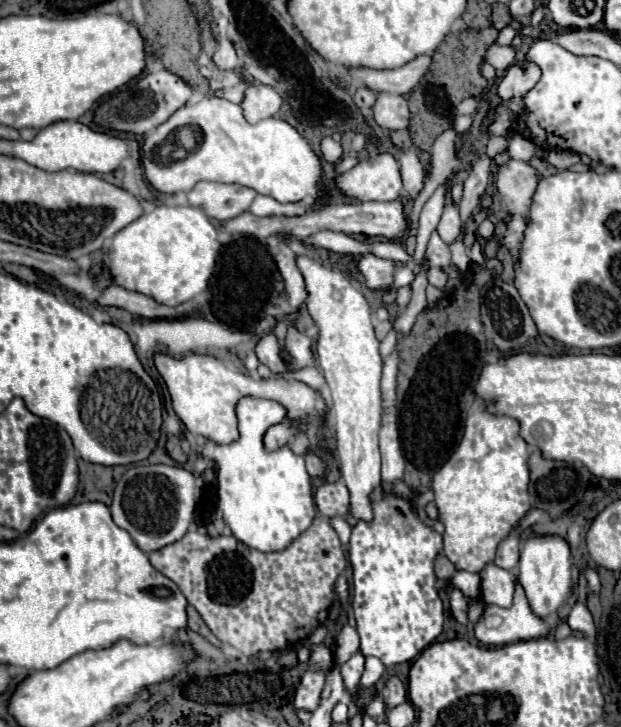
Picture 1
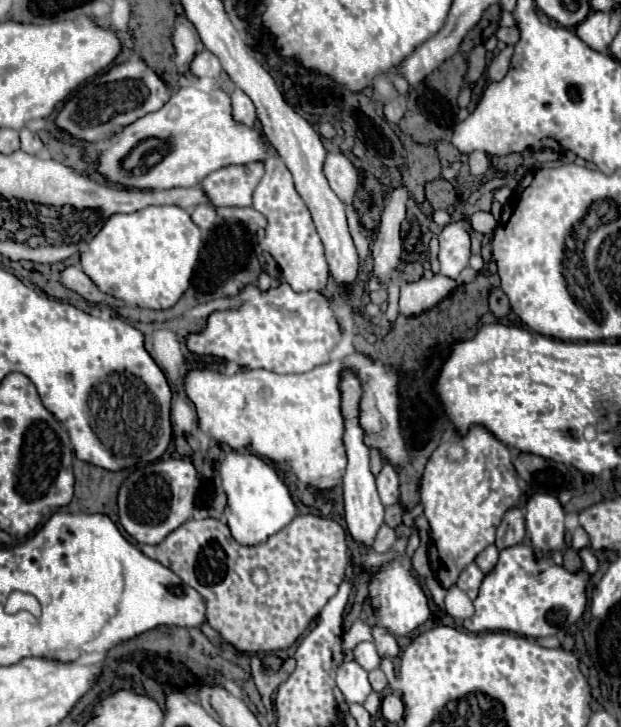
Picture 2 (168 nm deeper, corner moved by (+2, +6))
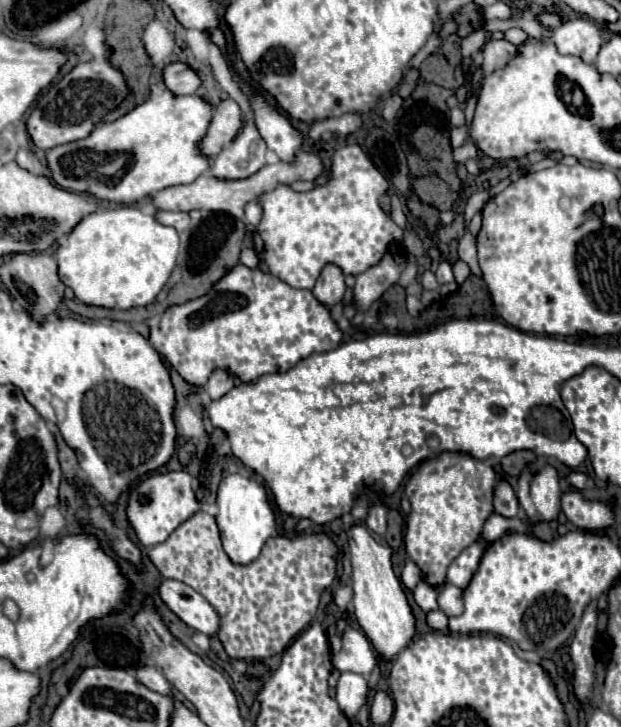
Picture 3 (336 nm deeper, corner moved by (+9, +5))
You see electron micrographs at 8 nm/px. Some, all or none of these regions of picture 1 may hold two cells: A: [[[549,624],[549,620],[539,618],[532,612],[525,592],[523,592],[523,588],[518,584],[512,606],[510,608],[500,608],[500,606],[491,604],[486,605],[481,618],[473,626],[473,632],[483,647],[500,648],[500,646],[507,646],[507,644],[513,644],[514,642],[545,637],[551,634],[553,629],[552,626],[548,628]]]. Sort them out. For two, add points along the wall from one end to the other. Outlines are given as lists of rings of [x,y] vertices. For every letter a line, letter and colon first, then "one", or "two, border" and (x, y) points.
A: one

